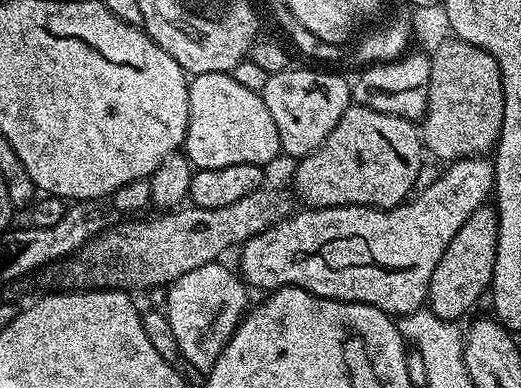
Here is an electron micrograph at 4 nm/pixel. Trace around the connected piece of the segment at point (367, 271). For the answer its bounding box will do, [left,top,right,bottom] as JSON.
[239,157,496,316]

